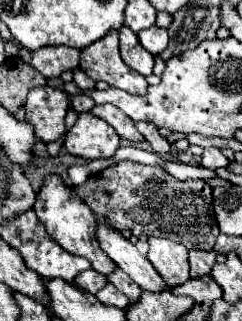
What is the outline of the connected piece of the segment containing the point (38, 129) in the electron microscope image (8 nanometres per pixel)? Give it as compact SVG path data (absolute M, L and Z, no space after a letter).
M32 88L24 104L26 120L32 124L34 134L44 144L56 142L66 134L66 112L68 112L68 94L56 88Z

